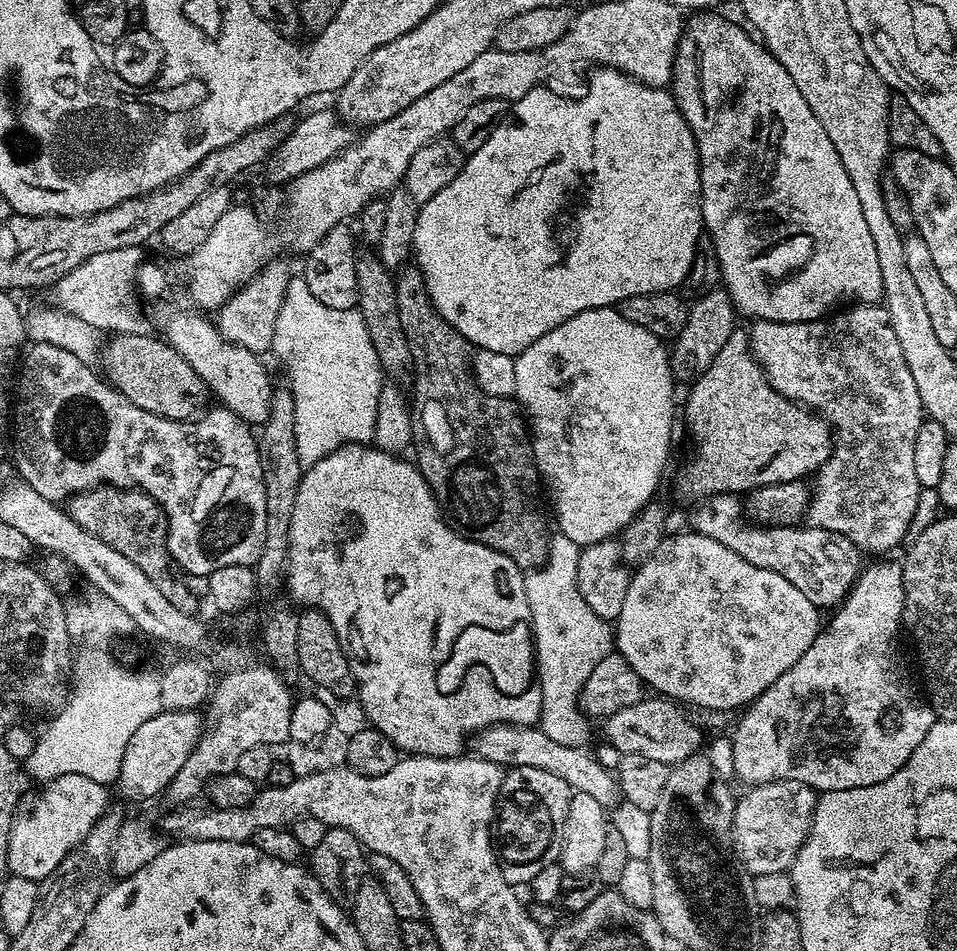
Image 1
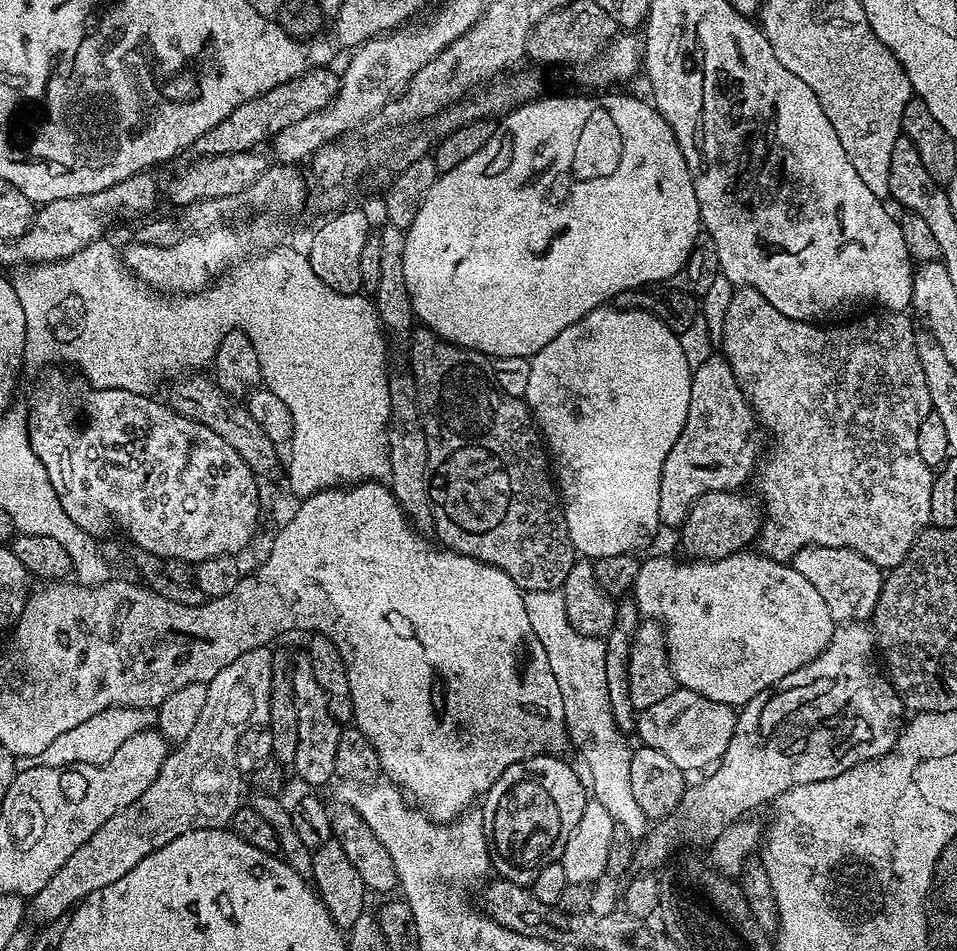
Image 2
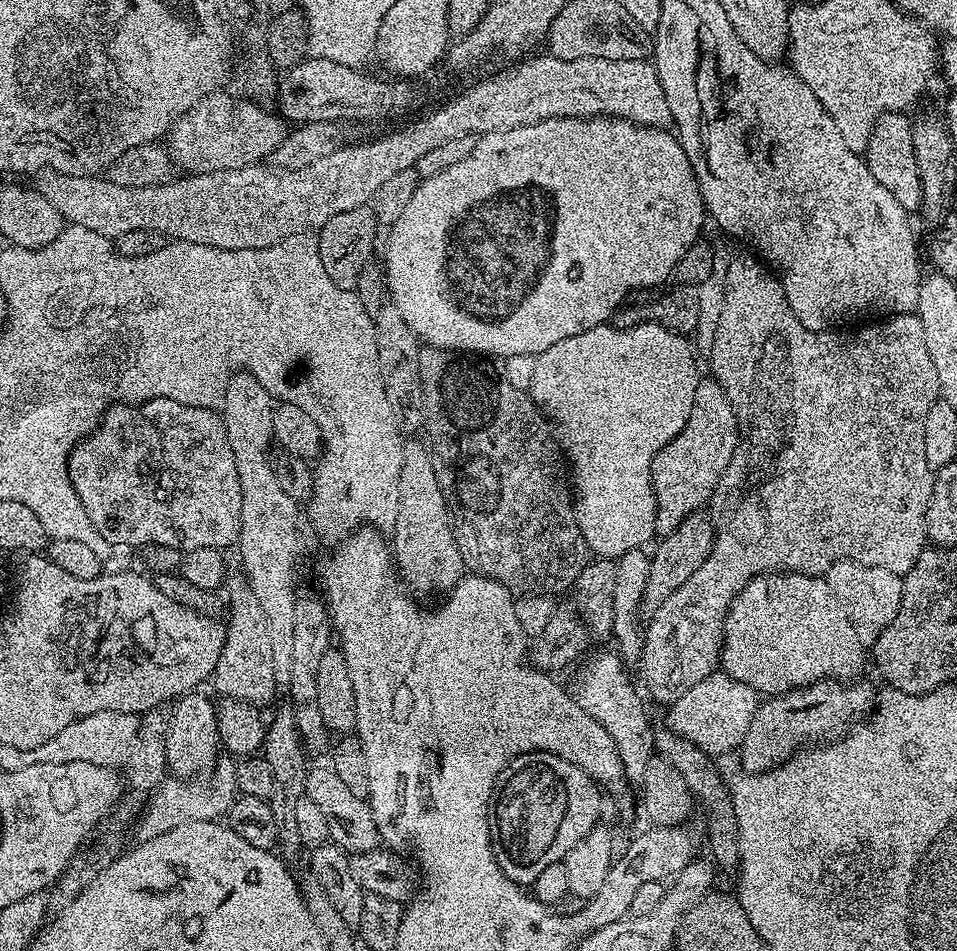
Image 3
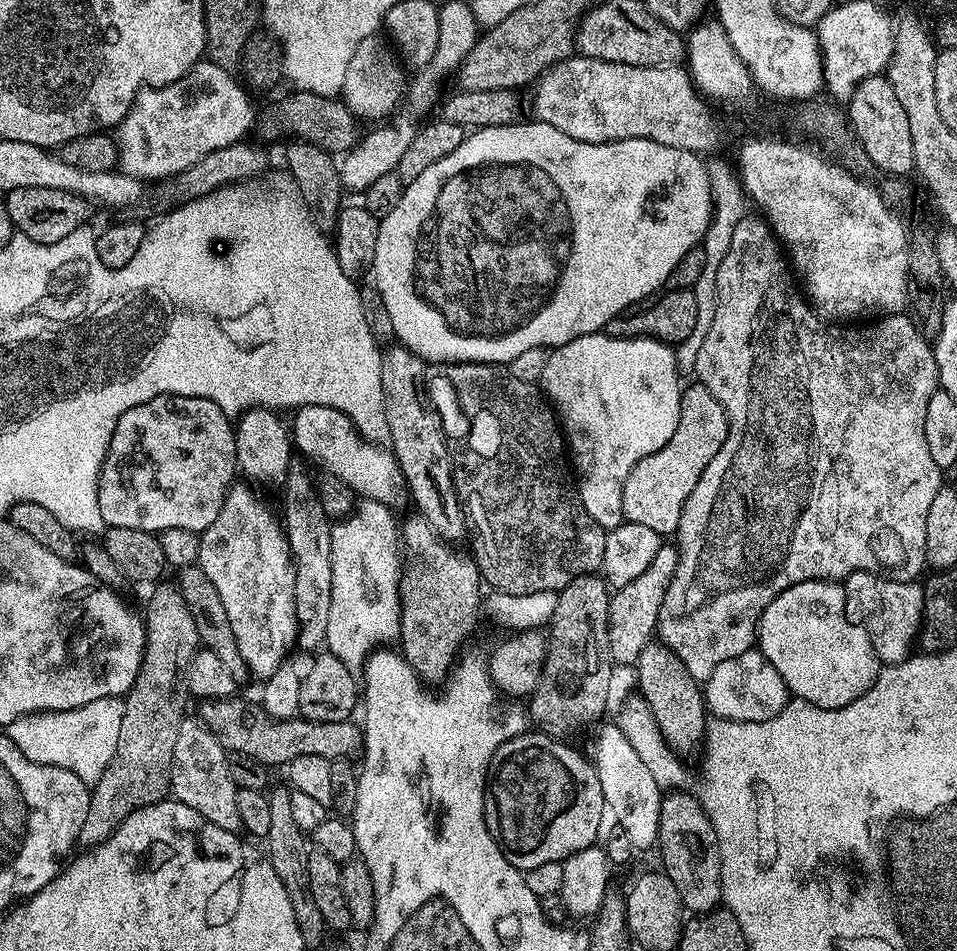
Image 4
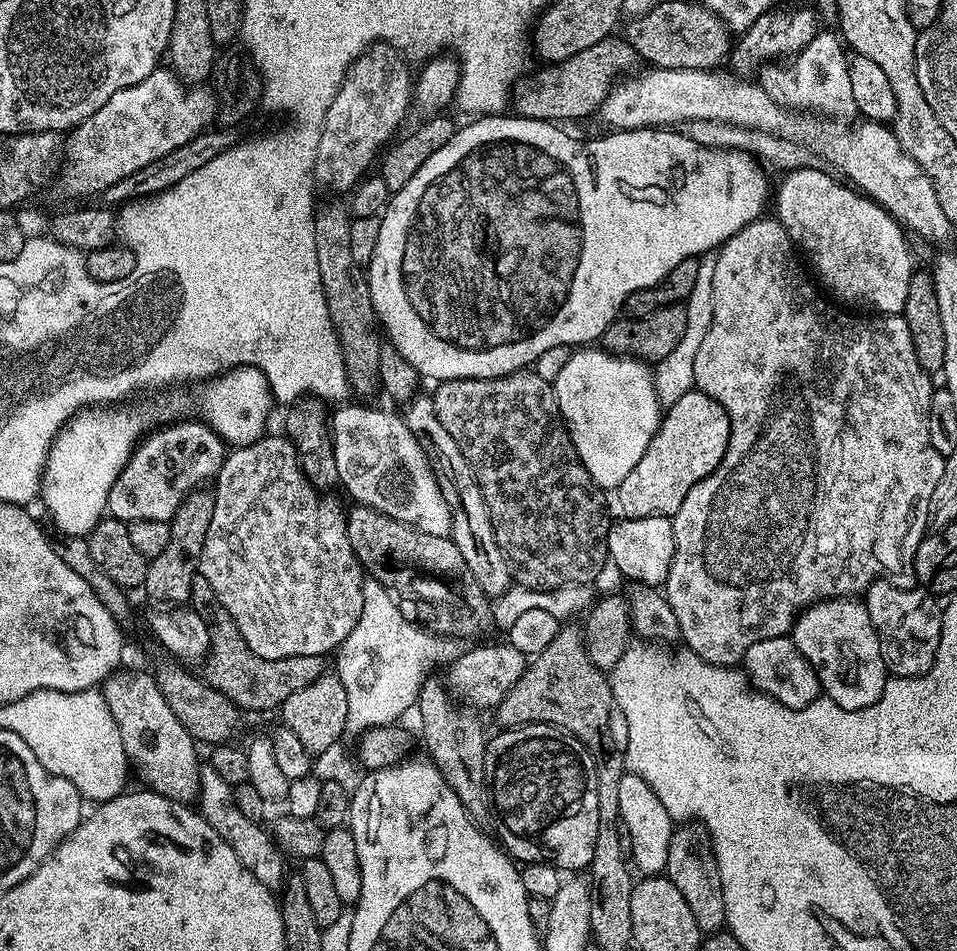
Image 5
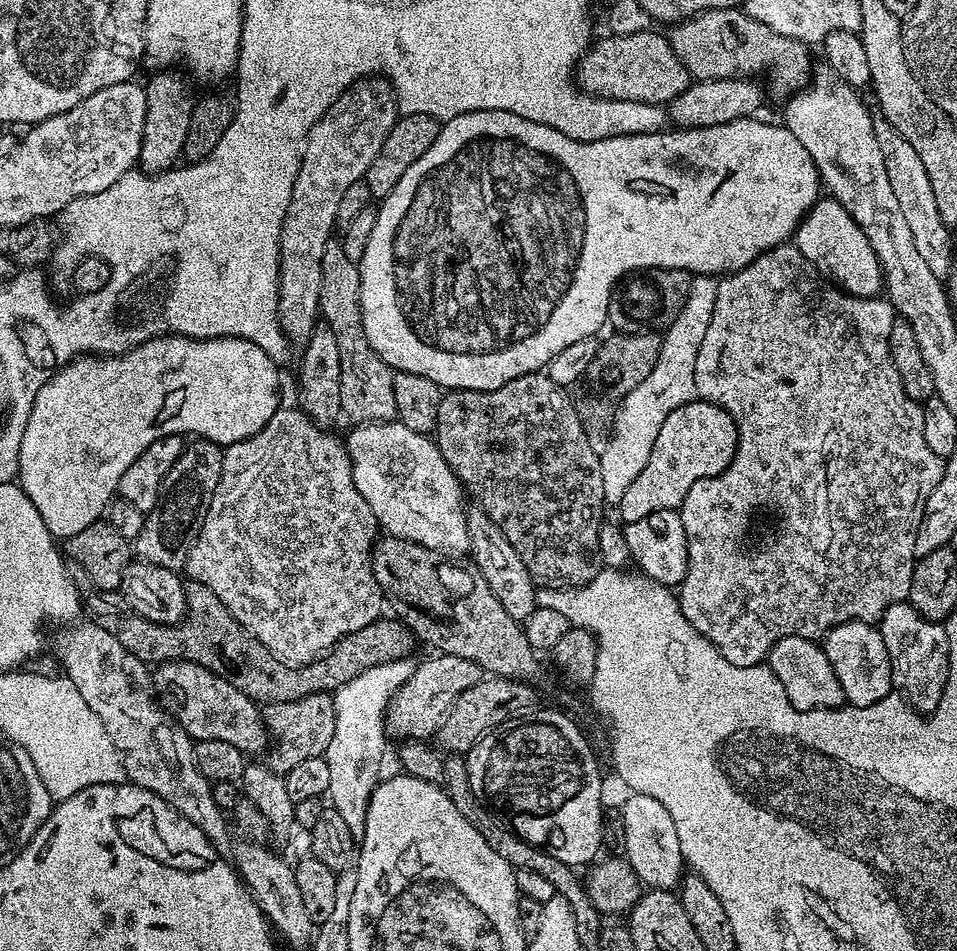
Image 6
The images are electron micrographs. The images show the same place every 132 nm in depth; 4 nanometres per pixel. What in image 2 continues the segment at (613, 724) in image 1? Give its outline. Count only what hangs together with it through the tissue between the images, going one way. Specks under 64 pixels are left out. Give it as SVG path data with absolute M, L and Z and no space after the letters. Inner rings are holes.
M677 687L676 691L662 698L662 702L639 713L635 731L640 732L639 743L643 747L662 750L674 766L688 774L691 768L707 769L724 759L726 746L730 746L730 738L734 734L737 715L733 705L711 700L689 688Z

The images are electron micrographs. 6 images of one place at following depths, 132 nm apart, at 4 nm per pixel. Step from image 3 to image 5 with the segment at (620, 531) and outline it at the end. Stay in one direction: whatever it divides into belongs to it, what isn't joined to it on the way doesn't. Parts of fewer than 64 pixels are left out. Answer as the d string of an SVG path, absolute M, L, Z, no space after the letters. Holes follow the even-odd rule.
M584 346L573 351L566 366L558 370L554 387L560 417L568 426L568 433L574 442L582 466L586 466L597 488L619 488L622 478L626 478L626 474L630 474L634 466L638 466L642 454L646 454L646 446L650 446L654 434L660 429L662 405L656 393L653 369L645 361L634 356L609 352L600 346Z

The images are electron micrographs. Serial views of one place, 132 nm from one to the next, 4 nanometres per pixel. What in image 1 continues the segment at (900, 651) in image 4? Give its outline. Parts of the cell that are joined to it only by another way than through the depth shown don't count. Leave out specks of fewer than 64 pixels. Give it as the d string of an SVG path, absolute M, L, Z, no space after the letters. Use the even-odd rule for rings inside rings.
M739 495L710 496L699 501L695 508L691 524L695 531L706 534L706 538L722 542L722 546L730 546L734 554L746 558L746 562L762 570L774 570L774 574L782 574L782 578L798 586L798 590L802 590L802 594L806 594L806 598L810 598L810 602L814 602L821 610L835 609L852 591L852 586L862 571L862 553L854 542L850 542L850 538L811 526L753 526L742 515Z

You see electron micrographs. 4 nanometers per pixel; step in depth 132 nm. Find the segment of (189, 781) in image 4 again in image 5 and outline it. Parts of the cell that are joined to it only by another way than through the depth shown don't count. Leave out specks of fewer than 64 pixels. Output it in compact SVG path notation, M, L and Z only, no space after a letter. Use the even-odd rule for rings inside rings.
M204 766L200 769L198 811L205 822L214 826L214 830L218 830L218 834L228 843L230 850L234 850L234 854L238 854L242 866L246 866L246 870L250 870L250 874L254 874L254 878L258 878L258 882L262 882L262 886L276 890L285 883L286 857L276 847L276 841L272 839L269 829L263 828L265 825L261 821L252 821L238 810L233 787L228 785L218 771L211 766Z

